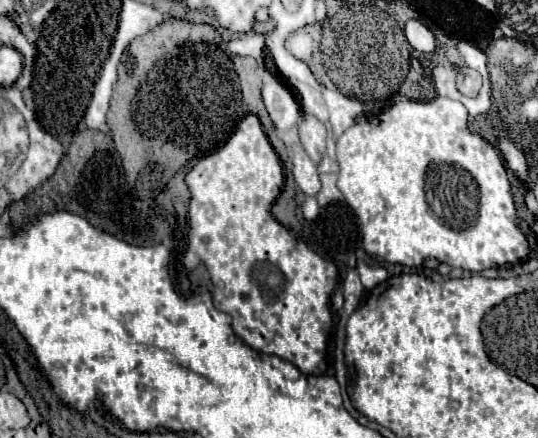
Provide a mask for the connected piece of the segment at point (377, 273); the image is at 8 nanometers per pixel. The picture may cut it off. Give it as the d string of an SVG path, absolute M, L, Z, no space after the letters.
M359 265L359 275L361 275L361 283L367 289L373 289L375 285L379 285L381 281L385 281L389 275L383 267L367 267L367 265Z

